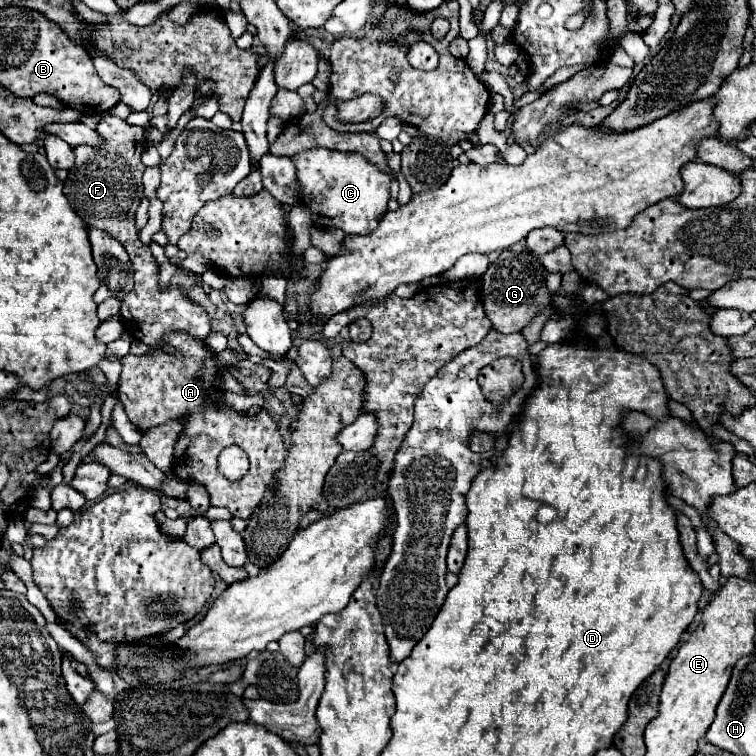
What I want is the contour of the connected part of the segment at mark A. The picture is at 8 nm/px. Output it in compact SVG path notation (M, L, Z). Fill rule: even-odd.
M169 331L163 335L163 343L177 347L177 355L169 355L163 349L163 345L159 345L149 347L145 355L129 353L121 359L123 371L117 391L119 399L123 401L125 413L141 433L145 433L151 427L163 425L169 419L181 421L183 431L175 443L173 459L175 477L179 477L185 483L197 483L207 487L211 495L211 505L227 507L233 517L249 519L255 507L261 503L263 495L275 483L275 473L285 467L287 445L279 431L279 419L265 409L251 417L219 403L221 387L217 383L217 377L223 373L239 377L239 369L219 369L217 355L207 347L203 339L191 337L185 331ZM229 445L239 445L251 461L247 475L239 481L225 479L217 469L217 457Z

